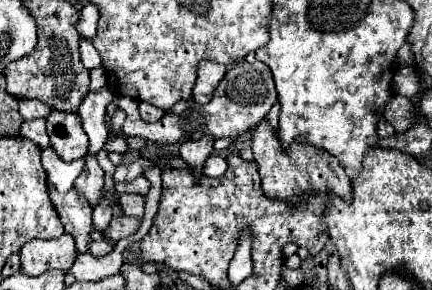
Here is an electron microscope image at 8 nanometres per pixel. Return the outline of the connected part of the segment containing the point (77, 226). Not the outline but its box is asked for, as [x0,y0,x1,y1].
[49,185,93,253]

